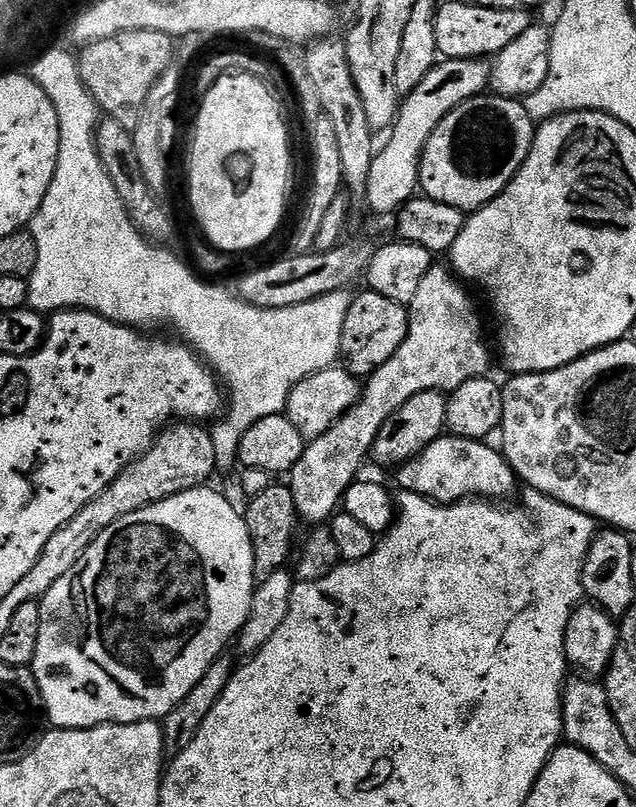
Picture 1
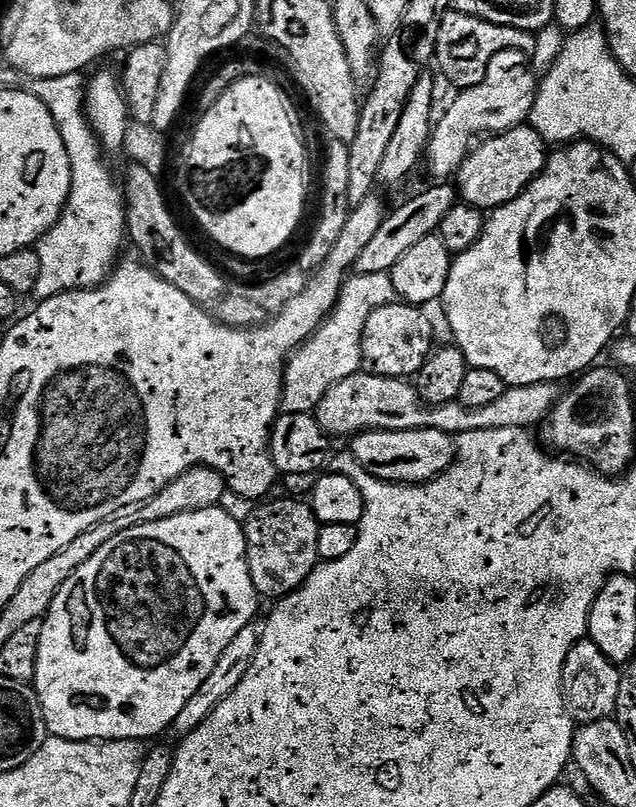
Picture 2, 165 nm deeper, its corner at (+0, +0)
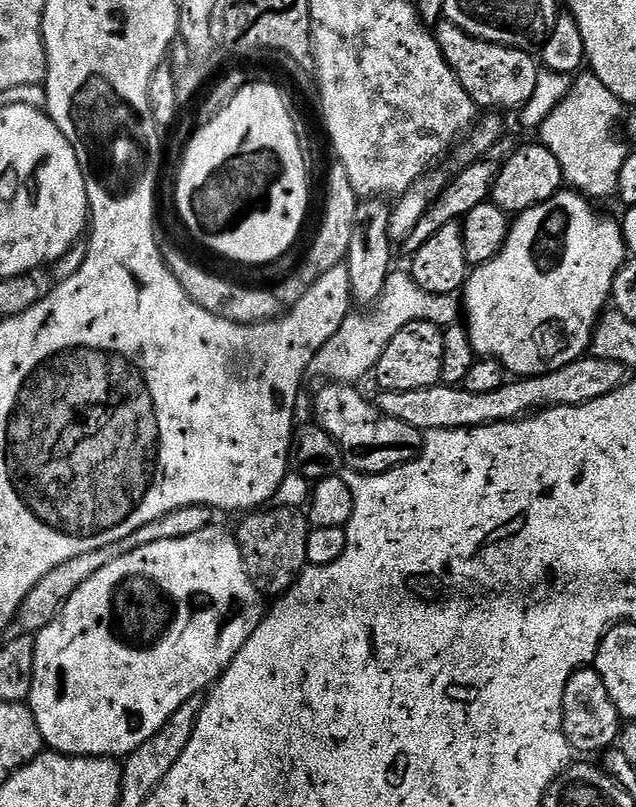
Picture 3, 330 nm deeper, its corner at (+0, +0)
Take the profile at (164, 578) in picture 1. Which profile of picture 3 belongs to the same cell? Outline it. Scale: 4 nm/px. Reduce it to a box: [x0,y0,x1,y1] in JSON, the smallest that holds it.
[27,526,265,756]

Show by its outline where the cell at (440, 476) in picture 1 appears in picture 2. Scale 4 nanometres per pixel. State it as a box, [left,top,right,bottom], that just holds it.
[351,428,456,484]

